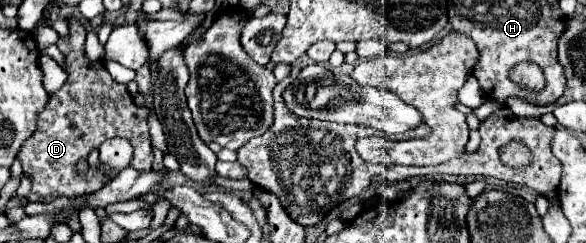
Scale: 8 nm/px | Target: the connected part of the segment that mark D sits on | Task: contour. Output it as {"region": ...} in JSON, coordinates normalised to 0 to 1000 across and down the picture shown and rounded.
{"region":[[[119,82],[119,156],[102,156],[96,181],[99,206],[109,222],[116,329],[99,379],[85,395],[75,453],[65,469],[65,510],[55,568],[44,593],[38,593],[31,626],[31,658],[41,691],[41,716],[55,724],[55,782],[72,815],[96,815],[102,798],[133,807],[174,774],[177,741],[160,700],[154,700],[147,724],[133,724],[126,683],[133,650],[147,650],[160,601],[171,601],[177,576],[195,560],[222,568],[229,601],[225,691],[259,691],[259,601],[249,510],[253,453],[235,444],[229,428],[215,354],[195,337],[174,255],[157,263],[143,230],[143,156],[143,107],[130,82]]]}

